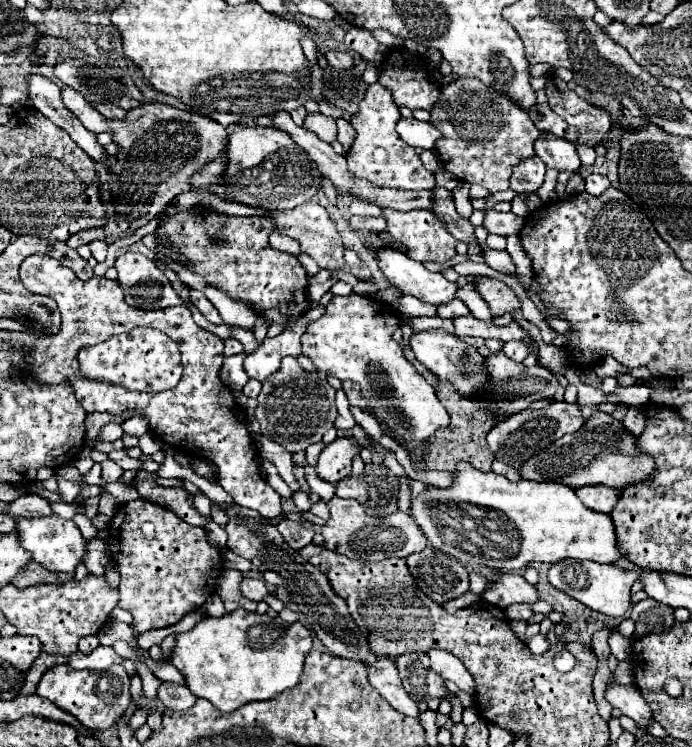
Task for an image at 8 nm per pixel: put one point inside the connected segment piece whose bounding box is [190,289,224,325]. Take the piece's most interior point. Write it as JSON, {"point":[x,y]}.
{"point":[204,306]}

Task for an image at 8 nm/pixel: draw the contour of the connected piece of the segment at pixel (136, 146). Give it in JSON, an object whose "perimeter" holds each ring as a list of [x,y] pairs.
{"perimeter":[[[62,87],[62,101],[68,111],[72,111],[86,129],[92,133],[114,131],[114,141],[122,147],[118,153],[118,169],[114,183],[114,171],[110,169],[108,191],[116,199],[116,217],[118,227],[126,233],[134,233],[154,219],[164,207],[180,193],[190,191],[192,175],[200,173],[210,161],[214,161],[226,145],[228,131],[218,121],[194,113],[182,111],[166,103],[146,103],[136,109],[130,109],[126,121],[104,119],[80,93],[72,87]]]}

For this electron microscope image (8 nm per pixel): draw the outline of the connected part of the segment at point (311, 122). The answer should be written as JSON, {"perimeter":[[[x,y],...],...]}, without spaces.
{"perimeter":[[[310,113],[304,121],[304,127],[316,133],[326,143],[336,141],[336,121],[332,117],[326,117],[322,113]]]}

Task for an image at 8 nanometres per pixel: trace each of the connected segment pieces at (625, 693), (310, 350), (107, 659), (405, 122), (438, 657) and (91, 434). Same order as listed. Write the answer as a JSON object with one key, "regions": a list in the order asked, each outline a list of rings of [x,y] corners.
{"regions":[[[[610,681],[606,685],[606,701],[614,707],[620,709],[620,713],[628,715],[630,719],[634,719],[642,729],[646,727],[648,719],[652,717],[648,703],[644,701],[642,693],[636,687],[628,687],[628,685],[620,685],[616,681]]],[[[334,297],[326,305],[326,313],[312,321],[308,333],[302,335],[302,353],[320,373],[338,377],[340,381],[350,379],[360,383],[366,413],[380,425],[388,425],[388,431],[396,435],[396,443],[406,449],[408,455],[422,457],[426,455],[424,445],[428,445],[428,437],[438,429],[448,427],[450,415],[436,397],[436,391],[406,359],[400,343],[392,339],[392,333],[398,327],[400,317],[370,297]]],[[[98,645],[92,653],[76,653],[70,657],[70,665],[76,669],[108,669],[112,663],[120,663],[122,659],[114,653],[112,647]]],[[[400,119],[396,125],[398,135],[412,147],[420,147],[420,149],[434,149],[438,139],[442,137],[442,133],[426,121],[418,121],[418,119]]],[[[432,649],[430,651],[430,659],[432,668],[442,676],[444,681],[450,680],[457,684],[460,690],[466,691],[468,695],[474,695],[474,679],[468,673],[468,669],[464,667],[464,663],[460,663],[456,657],[452,657],[452,653],[440,649]]],[[[88,413],[88,417],[86,417],[86,447],[92,449],[92,443],[96,441],[100,429],[114,421],[118,421],[118,419],[110,413]]]]}

